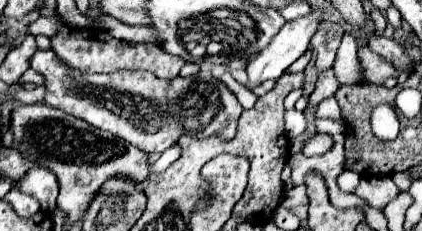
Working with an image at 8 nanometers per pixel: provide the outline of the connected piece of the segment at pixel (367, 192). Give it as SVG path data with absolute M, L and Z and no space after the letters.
M389 175L363 177L355 194L371 207L383 210L400 192Z

